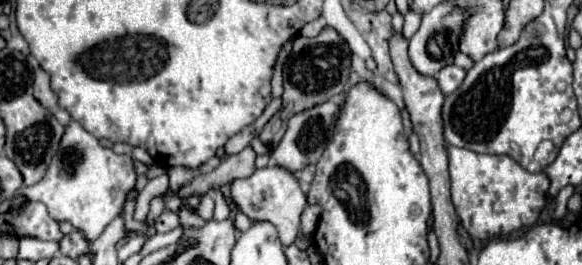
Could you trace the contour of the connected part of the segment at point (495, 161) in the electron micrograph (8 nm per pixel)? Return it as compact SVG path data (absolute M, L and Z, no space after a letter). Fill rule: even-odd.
M465 148L449 150L451 200L457 216L463 216L463 228L479 240L495 236L511 236L517 230L531 228L547 202L549 180L545 172L527 172L511 156L477 154Z

